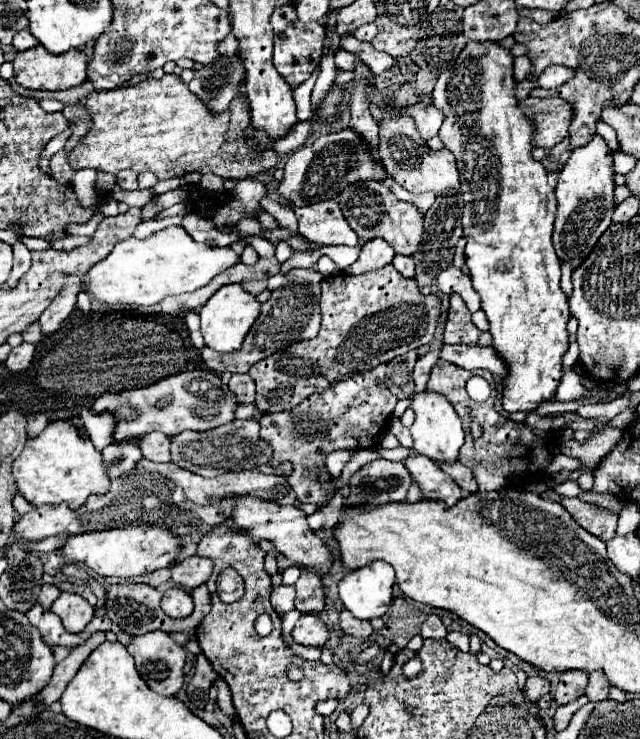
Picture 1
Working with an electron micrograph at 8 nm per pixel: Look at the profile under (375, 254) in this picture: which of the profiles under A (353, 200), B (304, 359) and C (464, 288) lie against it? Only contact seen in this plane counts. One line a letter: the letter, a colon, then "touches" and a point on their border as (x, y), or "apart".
A: touches (382, 240)
B: touches (367, 271)
C: apart

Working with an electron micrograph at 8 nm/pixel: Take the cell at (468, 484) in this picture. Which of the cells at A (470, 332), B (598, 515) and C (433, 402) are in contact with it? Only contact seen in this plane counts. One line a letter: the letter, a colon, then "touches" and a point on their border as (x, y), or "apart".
A: apart
B: apart
C: touches (449, 463)

